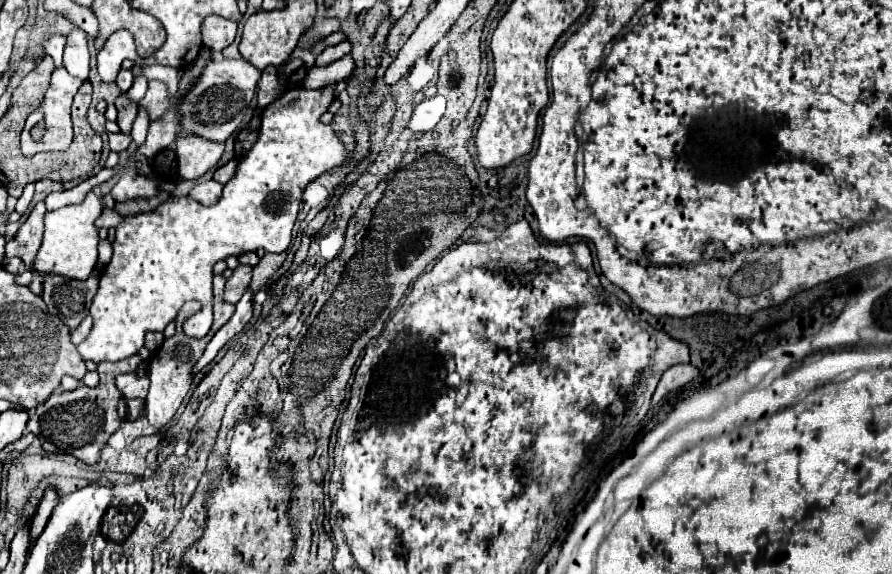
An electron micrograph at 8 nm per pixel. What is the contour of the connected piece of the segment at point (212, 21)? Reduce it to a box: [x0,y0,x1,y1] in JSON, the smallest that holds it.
[202,16,236,50]

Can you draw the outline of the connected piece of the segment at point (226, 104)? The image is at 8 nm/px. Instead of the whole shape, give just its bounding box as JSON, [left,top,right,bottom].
[178,58,262,142]

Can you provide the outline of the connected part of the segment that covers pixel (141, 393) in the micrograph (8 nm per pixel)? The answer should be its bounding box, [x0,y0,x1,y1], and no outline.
[116,372,148,398]

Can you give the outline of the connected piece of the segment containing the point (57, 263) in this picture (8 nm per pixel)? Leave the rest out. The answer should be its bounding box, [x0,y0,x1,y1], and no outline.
[34,192,102,280]

